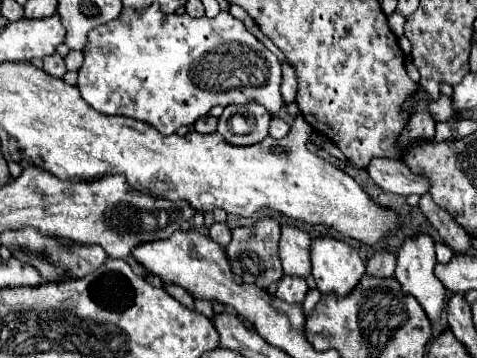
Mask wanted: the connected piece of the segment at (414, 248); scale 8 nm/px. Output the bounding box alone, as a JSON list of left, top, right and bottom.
[395,235,447,319]

